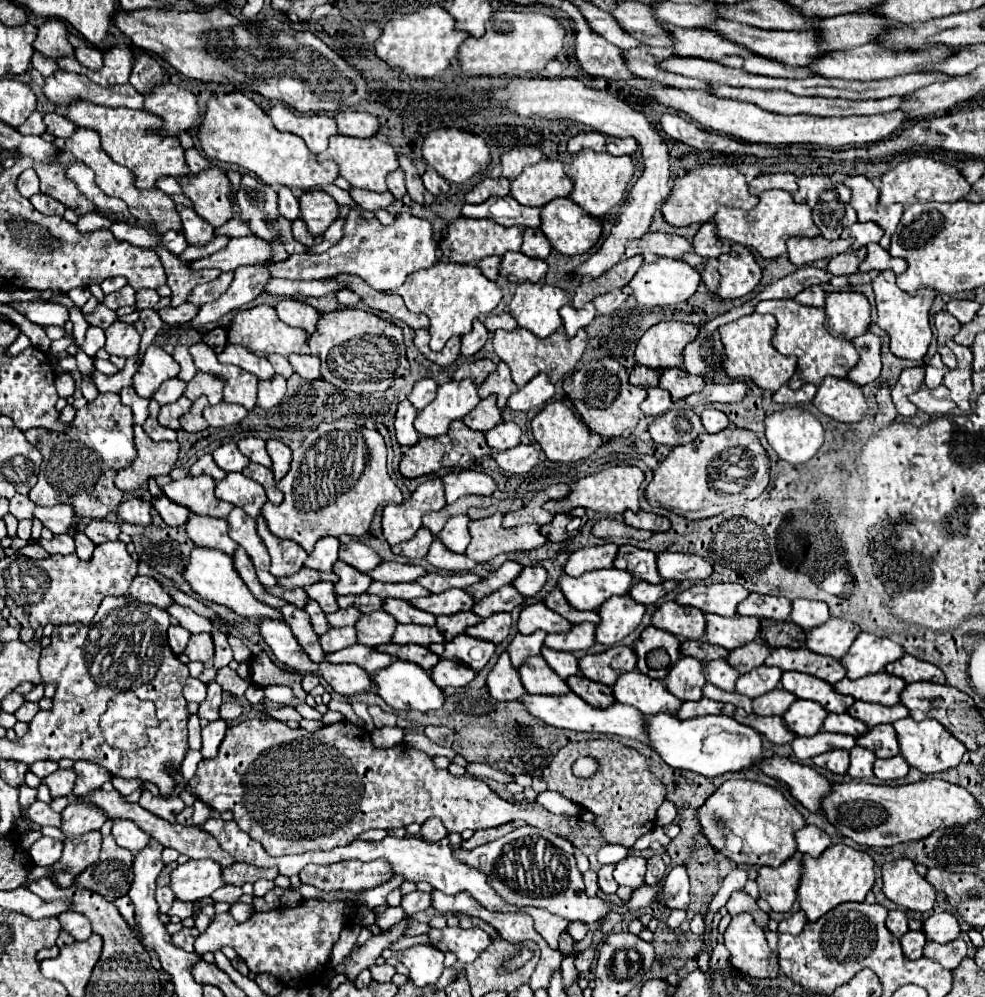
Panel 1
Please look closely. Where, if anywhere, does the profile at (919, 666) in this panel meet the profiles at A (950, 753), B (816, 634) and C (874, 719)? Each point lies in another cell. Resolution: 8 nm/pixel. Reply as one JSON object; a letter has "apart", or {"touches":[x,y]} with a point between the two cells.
{"A":"apart","B":"apart","C":"apart"}

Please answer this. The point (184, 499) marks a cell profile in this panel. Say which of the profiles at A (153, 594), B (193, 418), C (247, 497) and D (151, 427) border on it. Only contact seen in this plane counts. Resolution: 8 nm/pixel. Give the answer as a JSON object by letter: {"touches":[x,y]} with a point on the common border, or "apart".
{"A":"apart","B":"apart","C":{"touches":[219,498]},"D":"apart"}

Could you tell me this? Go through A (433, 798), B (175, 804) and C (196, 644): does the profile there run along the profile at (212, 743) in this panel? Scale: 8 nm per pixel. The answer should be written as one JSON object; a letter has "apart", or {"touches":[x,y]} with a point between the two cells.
{"A":{"touches":[219,746]},"B":"apart","C":"apart"}

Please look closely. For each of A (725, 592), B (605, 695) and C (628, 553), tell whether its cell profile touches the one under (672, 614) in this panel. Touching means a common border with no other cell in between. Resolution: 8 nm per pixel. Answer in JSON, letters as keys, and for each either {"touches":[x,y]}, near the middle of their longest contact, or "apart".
{"A":{"touches":[690,606]},"B":"apart","C":"apart"}

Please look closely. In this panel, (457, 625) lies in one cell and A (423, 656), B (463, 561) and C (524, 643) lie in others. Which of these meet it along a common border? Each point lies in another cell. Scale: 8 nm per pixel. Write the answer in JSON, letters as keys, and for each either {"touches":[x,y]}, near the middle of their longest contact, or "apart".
{"A":"apart","B":"apart","C":"apart"}

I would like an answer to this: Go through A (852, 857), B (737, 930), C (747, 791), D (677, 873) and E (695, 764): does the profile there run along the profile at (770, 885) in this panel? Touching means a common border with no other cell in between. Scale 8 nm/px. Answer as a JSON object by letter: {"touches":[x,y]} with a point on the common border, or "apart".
{"A":{"touches":[801,877]},"B":"apart","C":{"touches":[778,865]},"D":"apart","E":"apart"}

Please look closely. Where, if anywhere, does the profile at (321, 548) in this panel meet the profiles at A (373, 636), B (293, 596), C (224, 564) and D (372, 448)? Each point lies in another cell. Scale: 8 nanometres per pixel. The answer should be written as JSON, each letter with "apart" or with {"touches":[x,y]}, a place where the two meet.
{"A":"apart","B":"apart","C":"apart","D":{"touches":[320,539]}}

